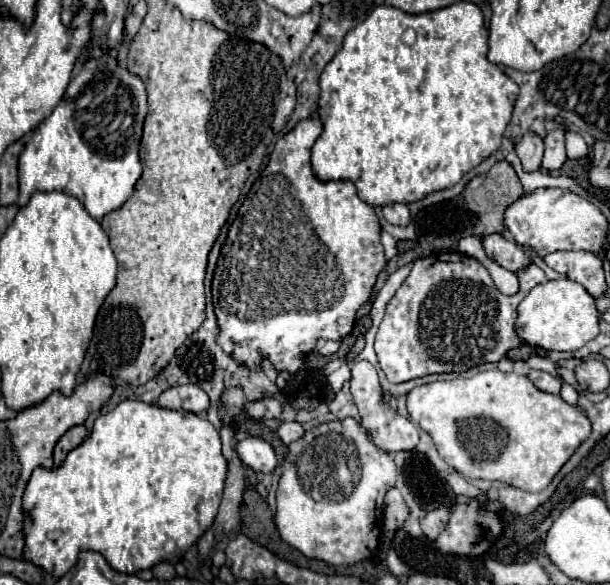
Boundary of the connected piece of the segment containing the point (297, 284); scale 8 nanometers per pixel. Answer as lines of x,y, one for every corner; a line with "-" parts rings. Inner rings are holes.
317,116
305,120
305,122
299,122
283,140
279,140
275,144
275,150
271,152
269,156
269,162
267,162
267,168
263,170
263,178
269,182
269,184
259,184
261,188
261,198
247,198
243,202
243,206
239,208
239,214
235,218
235,222
231,224
229,228
229,234
227,234
227,240
225,240
225,246
221,250
221,258
217,262
217,268
215,268
215,276
213,276
213,306
215,306
215,314
217,314
217,322
219,322
219,336
217,336
217,344
227,352
231,354
237,362
245,362
249,368
255,368
261,364
263,356
267,356
273,364
275,364
275,370
287,370
287,372
297,372
303,364
303,358
305,354
309,354
317,340
323,338
323,340
343,340
351,330
353,330
353,324
355,324
355,314
357,310
369,300
371,296
371,290
373,290
373,284
377,280
377,274
385,268
387,260
385,260
385,254
383,254
383,246
381,246
381,240
379,240
379,232
381,232
381,226
379,226
379,220
377,220
377,214
375,210
365,204
359,196
357,196
357,190
353,186
353,182
349,180
339,180
339,182
319,182
315,176
313,176
313,170
311,170
311,148
315,144
315,140
319,138
323,126
321,126
321,120

